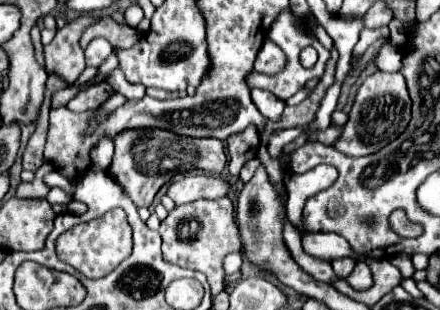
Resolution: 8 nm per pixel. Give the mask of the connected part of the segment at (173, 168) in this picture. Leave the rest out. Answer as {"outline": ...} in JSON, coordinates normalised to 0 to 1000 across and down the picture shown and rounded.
{"outline":[[[298,419],[261,445],[261,497],[248,535],[248,561],[261,568],[275,606],[302,632],[311,671],[320,671],[343,665],[361,606],[398,561],[430,555],[434,542],[502,561],[511,529],[516,510],[507,490],[507,458],[493,445],[411,445],[384,419]]]}

